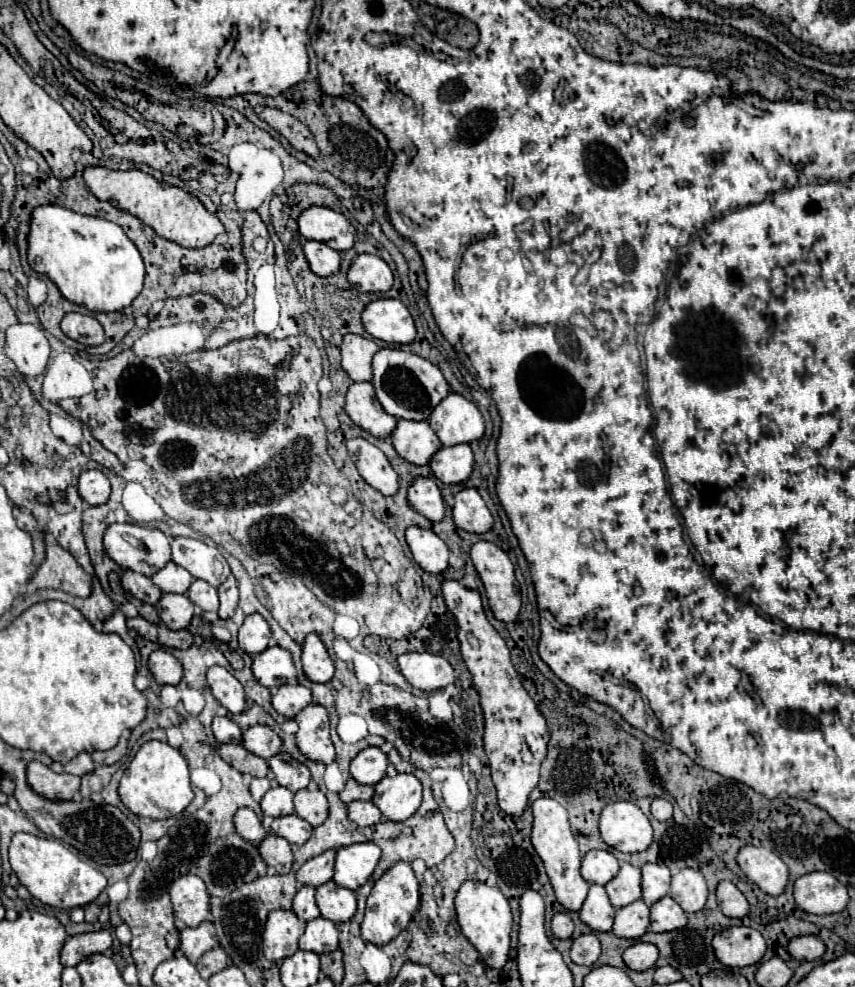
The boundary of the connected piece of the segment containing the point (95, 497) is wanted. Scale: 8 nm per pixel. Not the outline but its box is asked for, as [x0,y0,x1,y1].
[77,469,111,505]

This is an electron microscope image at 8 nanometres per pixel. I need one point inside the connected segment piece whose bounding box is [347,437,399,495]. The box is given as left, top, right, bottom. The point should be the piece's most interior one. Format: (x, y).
(372, 464)

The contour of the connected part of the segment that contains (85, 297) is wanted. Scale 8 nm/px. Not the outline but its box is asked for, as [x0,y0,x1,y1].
[27,205,143,311]

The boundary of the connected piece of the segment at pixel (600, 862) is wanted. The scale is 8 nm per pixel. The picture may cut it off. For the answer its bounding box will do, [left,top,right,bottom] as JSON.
[581,851,619,883]

